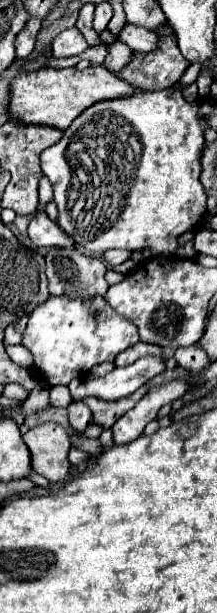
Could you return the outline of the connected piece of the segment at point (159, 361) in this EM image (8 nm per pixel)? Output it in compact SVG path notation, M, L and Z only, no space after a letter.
M143 357L137 359L131 365L115 367L111 373L107 373L101 379L75 379L75 383L69 385L73 399L83 399L87 395L95 395L105 401L123 399L131 393L135 393L141 385L145 385L149 379L165 371L165 357Z

